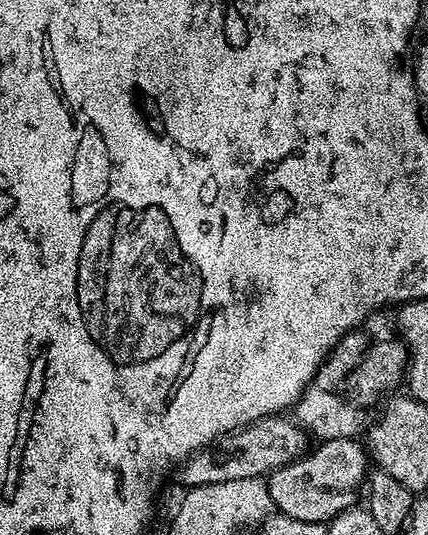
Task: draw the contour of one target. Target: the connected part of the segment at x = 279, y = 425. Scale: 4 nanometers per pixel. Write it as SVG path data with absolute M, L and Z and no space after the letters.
M286 415L261 417L251 425L225 433L203 449L197 449L187 457L177 470L178 477L186 487L227 482L232 479L269 478L280 467L297 461L308 452L308 434L297 421Z

